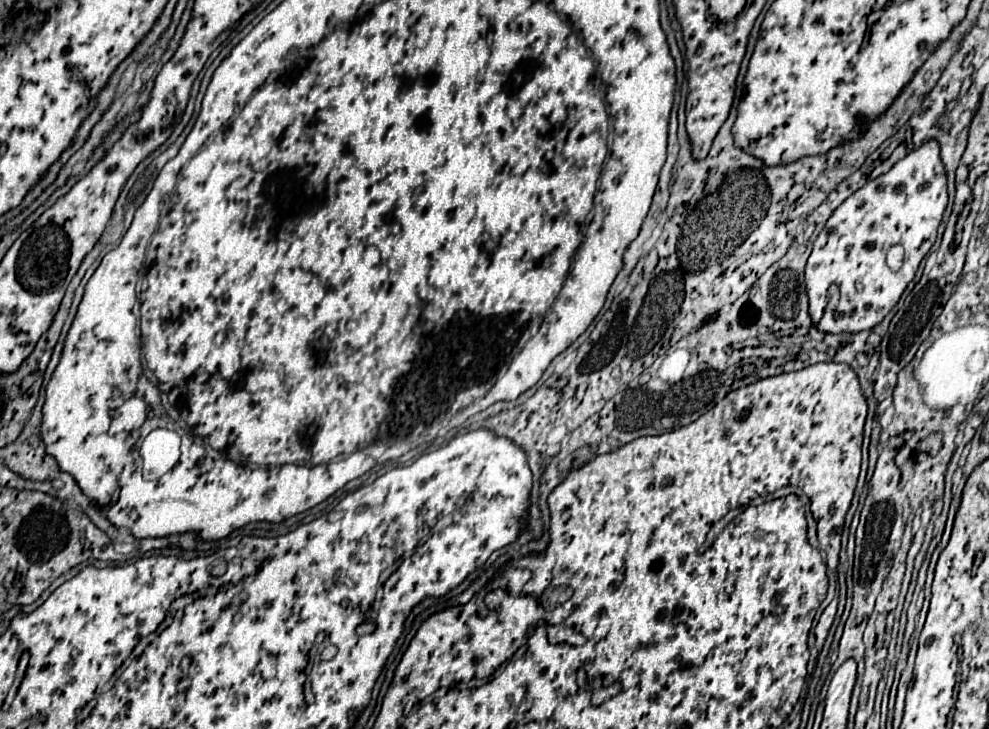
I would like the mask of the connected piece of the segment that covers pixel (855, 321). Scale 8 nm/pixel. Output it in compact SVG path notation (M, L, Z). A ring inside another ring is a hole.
M935 138L923 142L919 148L901 158L889 172L881 174L875 180L869 180L857 192L853 192L827 220L819 238L813 244L813 252L805 266L805 286L809 298L809 316L819 332L863 332L877 326L899 302L901 294L915 278L917 268L923 256L931 250L937 238L937 228L943 220L943 212L947 208L947 172L939 156L939 142ZM891 246L905 246L905 260L897 272L893 272L885 256ZM831 284L839 286L839 300L831 304Z

